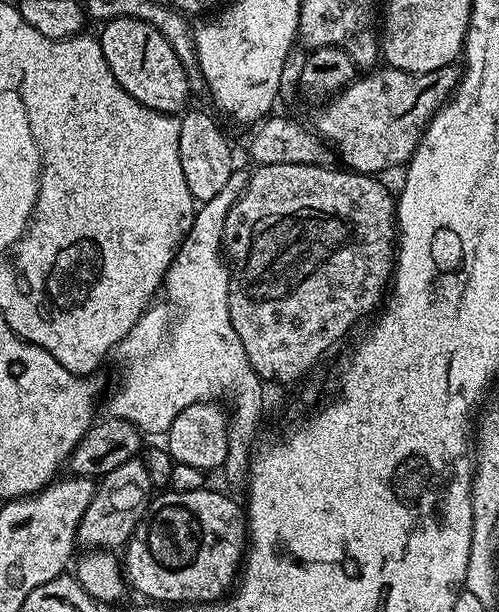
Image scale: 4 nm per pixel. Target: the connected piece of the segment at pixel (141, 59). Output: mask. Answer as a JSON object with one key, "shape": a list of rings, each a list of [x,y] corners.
{"shape":[[[129,16],[107,21],[101,28],[104,29],[98,32],[98,39],[102,54],[106,54],[106,62],[110,70],[114,70],[114,78],[118,78],[126,94],[130,94],[142,106],[159,112],[180,114],[189,107],[190,85],[186,70],[178,54],[174,54],[174,46],[162,38],[157,28]]]}

